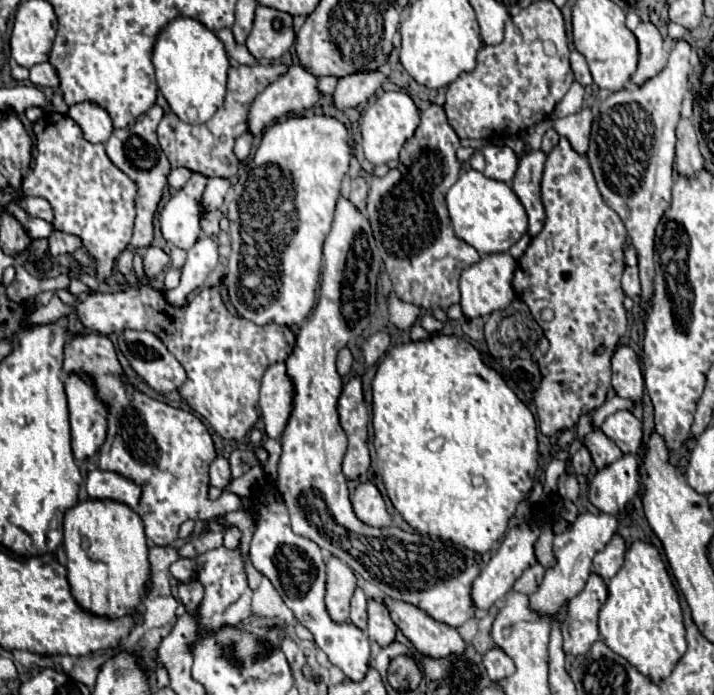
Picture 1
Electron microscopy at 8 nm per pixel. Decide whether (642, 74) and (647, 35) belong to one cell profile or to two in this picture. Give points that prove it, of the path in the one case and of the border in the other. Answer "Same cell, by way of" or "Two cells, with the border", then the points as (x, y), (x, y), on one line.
Same cell, by way of (643, 72), (656, 51)

